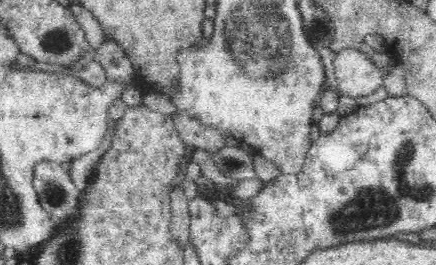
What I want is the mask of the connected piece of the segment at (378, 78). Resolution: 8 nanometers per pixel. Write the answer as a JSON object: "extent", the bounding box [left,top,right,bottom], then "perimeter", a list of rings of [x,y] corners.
{"extent":[333,49,385,99],"perimeter":[[[359,49],[336,52],[333,70],[341,95],[351,99],[372,94],[382,86],[385,78],[385,74]]]}

